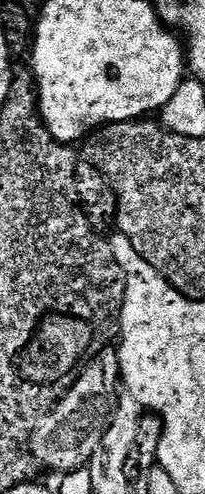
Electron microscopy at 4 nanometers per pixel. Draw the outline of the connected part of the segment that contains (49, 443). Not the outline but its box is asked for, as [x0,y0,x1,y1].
[27,350,121,472]

